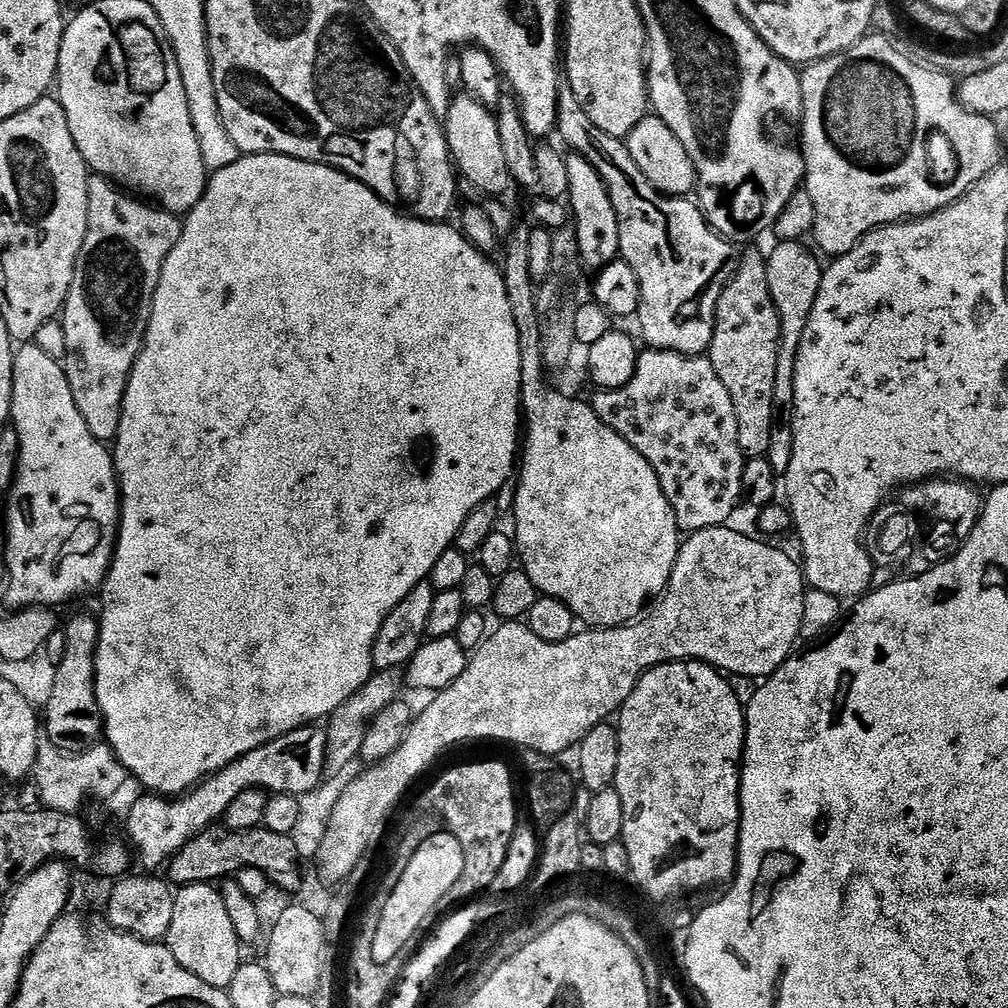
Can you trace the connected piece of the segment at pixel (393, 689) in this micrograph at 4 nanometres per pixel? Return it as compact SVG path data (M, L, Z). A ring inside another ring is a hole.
M377 671L373 673L366 685L355 691L350 698L342 702L331 715L326 718L324 733L326 734L326 755L323 758L323 774L325 778L337 776L349 761L360 757L362 743L366 738L366 730L372 724L378 713L399 699L403 689L403 671Z

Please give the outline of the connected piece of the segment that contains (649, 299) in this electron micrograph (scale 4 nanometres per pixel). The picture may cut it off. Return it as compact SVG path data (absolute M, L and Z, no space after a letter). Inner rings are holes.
M561 86L558 90L555 135L564 139L569 153L586 158L586 162L590 162L590 166L598 170L610 194L610 202L614 202L620 235L619 259L625 260L630 270L634 270L634 278L638 278L640 287L638 321L640 320L640 332L644 335L645 345L648 348L660 348L664 352L680 352L684 356L707 353L716 325L718 298L734 271L733 245L719 232L709 228L708 221L691 199L663 196L658 190L654 190L654 186L646 182L642 170L638 170L634 158L630 158L627 143L621 137L606 134L606 130L598 130L598 126L590 122L590 114L582 110L582 102L574 98L574 90L567 86Z

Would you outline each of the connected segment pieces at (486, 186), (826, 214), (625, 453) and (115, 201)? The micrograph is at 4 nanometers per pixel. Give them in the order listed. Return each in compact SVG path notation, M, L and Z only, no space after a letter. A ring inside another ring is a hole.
M460 94L456 101L449 103L442 120L444 137L452 155L455 171L472 188L477 188L484 198L500 198L505 194L510 177L506 170L506 157L502 151L502 141L498 139L496 117L484 105L467 94Z
M869 34L844 52L834 54L825 60L819 60L816 64L807 65L800 72L800 89L802 90L802 106L804 107L804 115L800 118L798 129L798 147L802 153L802 163L804 165L802 188L803 191L807 192L810 202L814 204L811 235L816 236L817 246L828 255L828 258L846 254L865 234L872 232L875 228L884 228L887 224L899 224L905 220L929 216L938 210L942 210L947 204L952 204L960 199L1001 159L1000 132L996 129L997 121L991 116L979 116L973 112L967 112L959 100L956 99L957 85L954 83L953 77L910 62L910 58L898 54L898 50L894 50L891 42L881 36ZM935 128L952 143L952 152L956 155L956 177L953 178L952 184L946 185L945 188L935 188L932 185L931 178L928 177L928 135Z
M527 243L509 246L502 271L506 298L510 298L510 310L514 310L514 326L518 326L522 354L520 402L526 421L522 463L518 468L520 481L514 491L514 539L519 567L528 575L530 582L534 582L537 593L558 598L558 602L570 606L581 625L592 630L622 628L633 623L653 601L664 595L680 553L681 530L650 462L646 462L646 458L642 458L626 438L610 430L610 426L596 416L591 403L584 401L583 404L572 396L563 396L544 381L546 369L536 314L537 285L530 278Z
M93 175L89 179L88 229L82 242L82 250L78 254L74 282L62 309L68 351L62 363L70 382L70 391L74 393L78 414L82 414L90 434L94 434L98 441L112 442L116 439L128 378L132 373L136 355L144 344L144 329L148 323L152 295L160 277L160 270L180 237L181 227L182 220L179 215L166 212L159 206L153 206L121 190L103 176Z

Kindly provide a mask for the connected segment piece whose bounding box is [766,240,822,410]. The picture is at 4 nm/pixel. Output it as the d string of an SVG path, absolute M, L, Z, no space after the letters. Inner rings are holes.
M786 240L775 245L772 253L767 253L768 289L770 298L780 315L780 349L778 350L778 368L774 378L774 398L776 407L788 410L794 398L794 362L798 354L798 342L802 338L802 330L814 308L814 298L818 296L818 286L822 275L822 264L819 264L803 247L803 243Z

